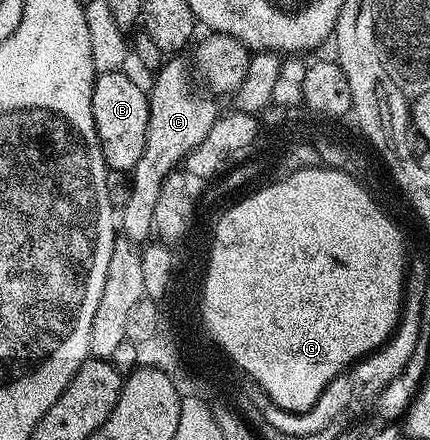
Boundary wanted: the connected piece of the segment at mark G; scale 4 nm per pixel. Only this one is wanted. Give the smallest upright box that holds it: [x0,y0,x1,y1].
[205,166,407,414]

